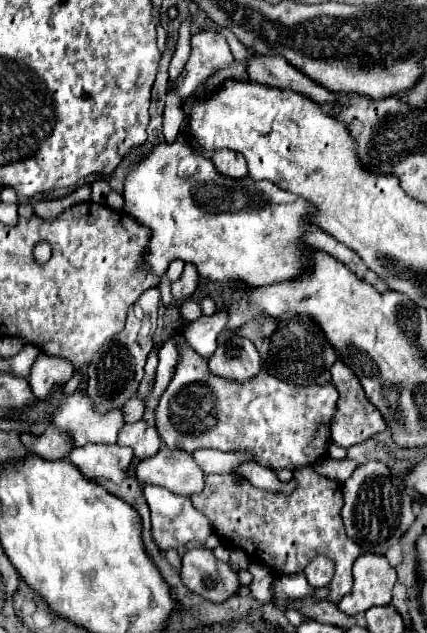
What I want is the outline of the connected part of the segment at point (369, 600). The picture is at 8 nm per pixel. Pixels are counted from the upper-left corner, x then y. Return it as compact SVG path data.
M360 554L354 564L354 588L338 602L338 608L348 616L356 616L372 606L390 604L394 582L396 570L384 556Z

